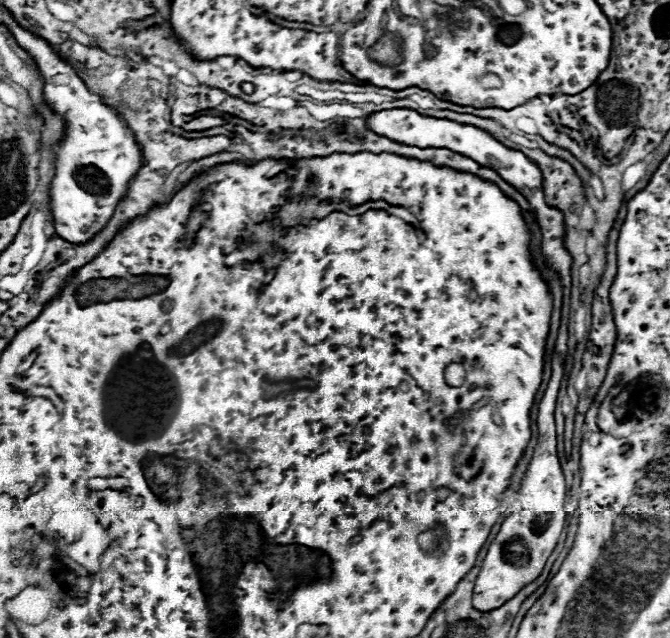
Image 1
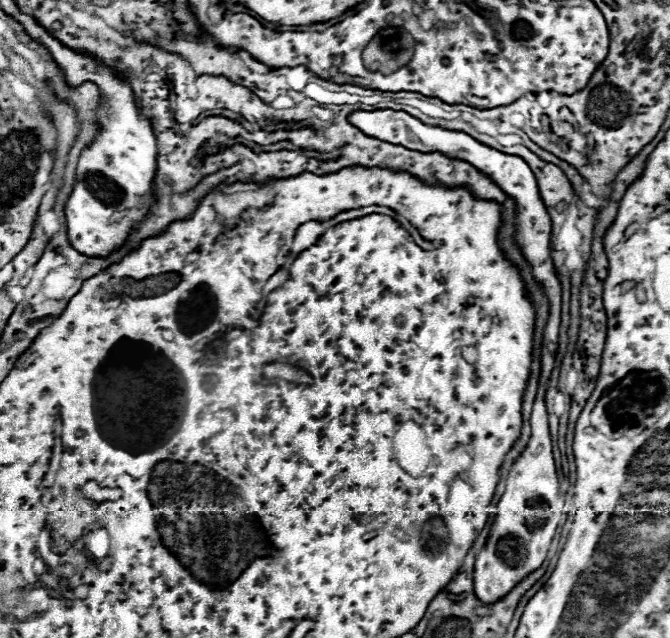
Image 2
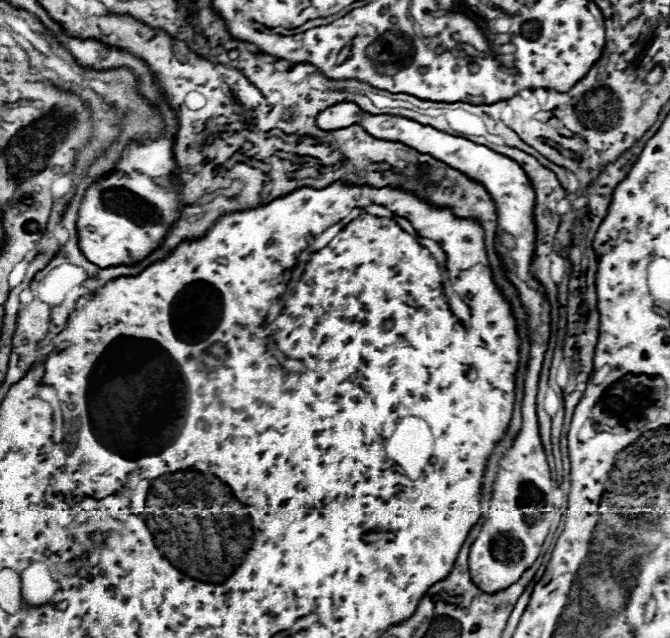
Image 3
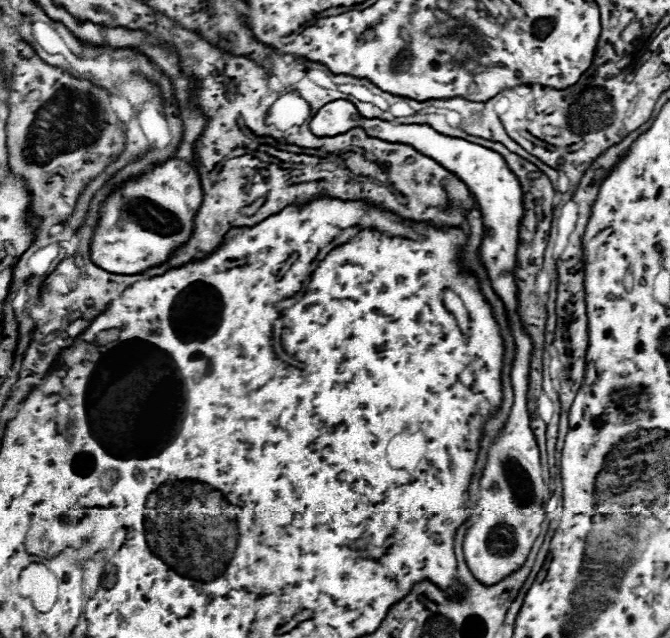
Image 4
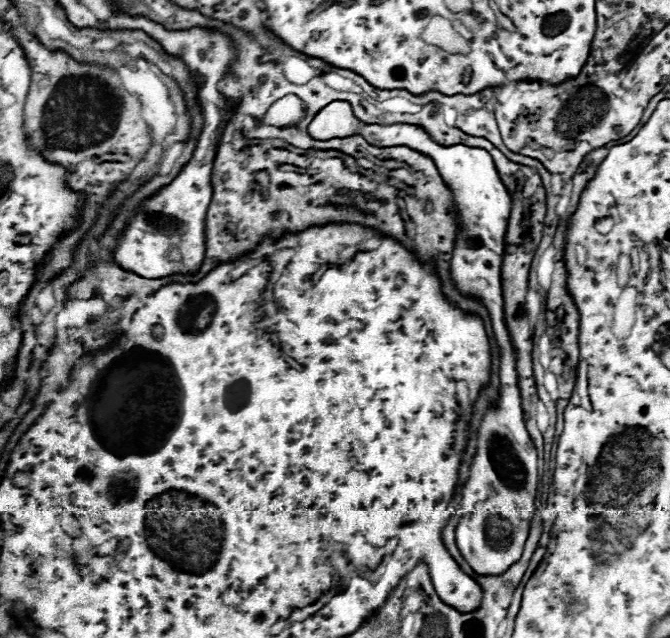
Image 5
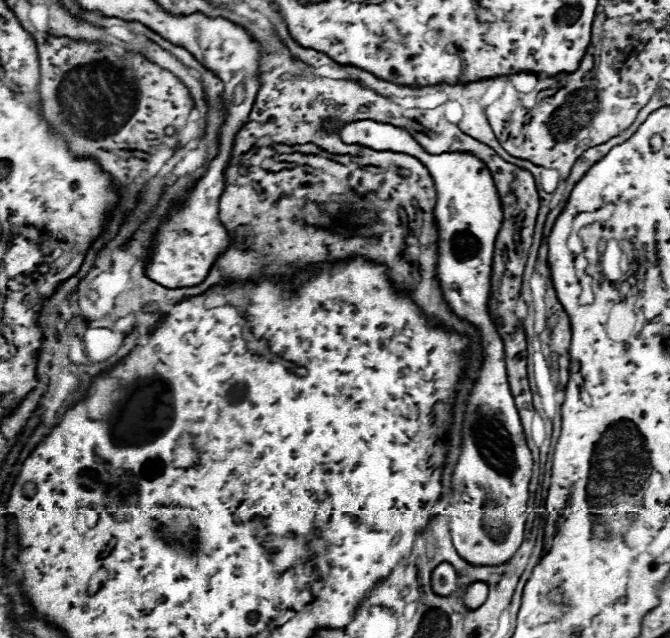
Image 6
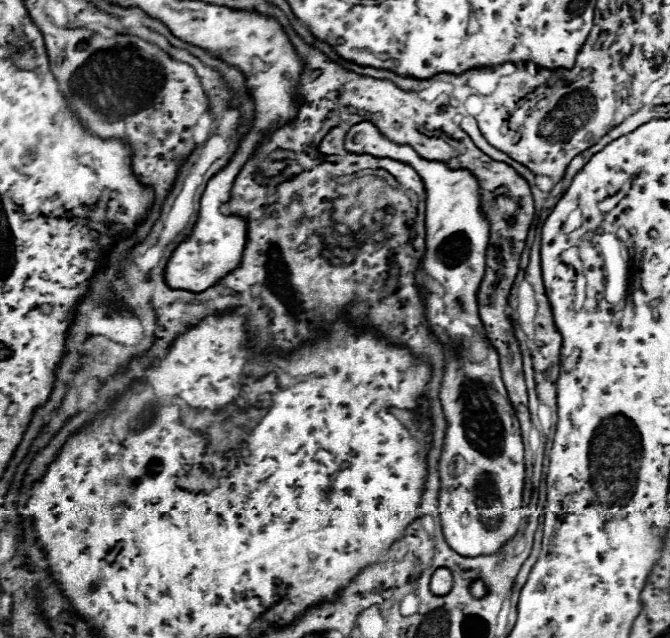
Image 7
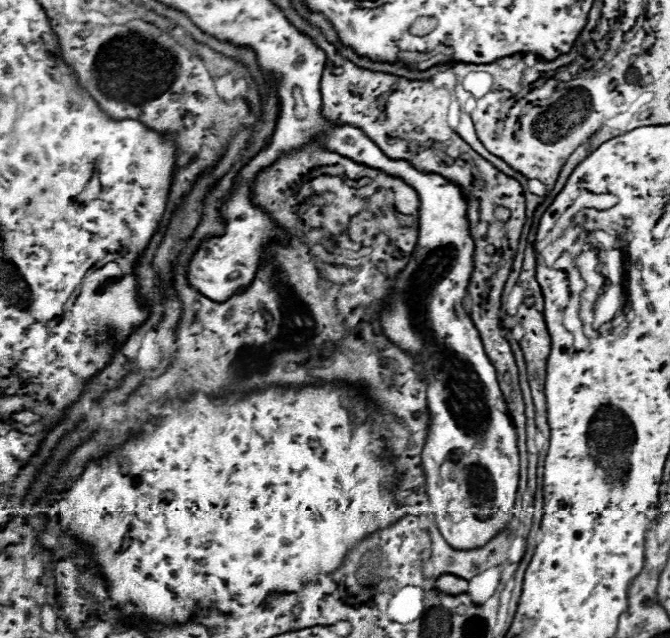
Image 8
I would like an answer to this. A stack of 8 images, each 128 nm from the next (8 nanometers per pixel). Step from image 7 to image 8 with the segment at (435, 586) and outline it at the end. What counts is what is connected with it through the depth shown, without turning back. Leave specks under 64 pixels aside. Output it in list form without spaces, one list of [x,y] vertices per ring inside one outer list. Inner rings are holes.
[[[442,574],[436,580],[436,590],[440,590],[442,594],[462,594],[468,590],[468,582],[462,578],[456,578],[452,574]]]

